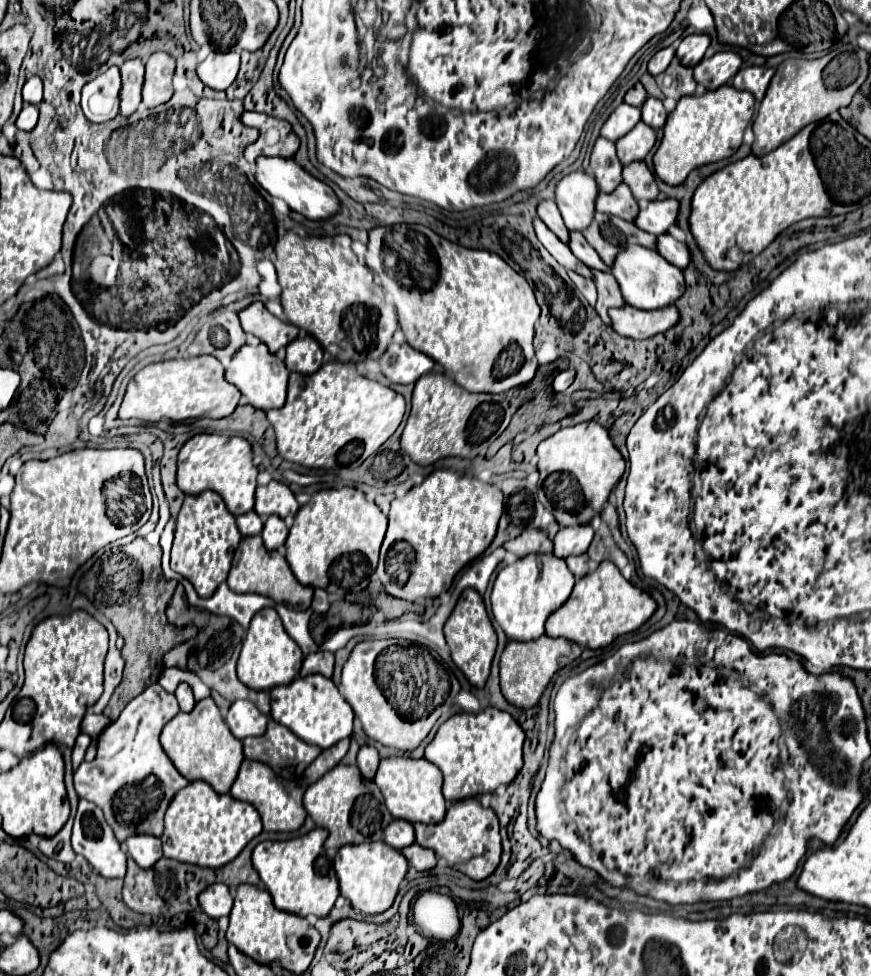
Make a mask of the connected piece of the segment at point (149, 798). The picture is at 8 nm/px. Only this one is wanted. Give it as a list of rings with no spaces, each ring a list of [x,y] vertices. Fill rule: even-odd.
[[[151,684],[149,688],[145,688],[145,692],[141,692],[141,696],[133,698],[121,712],[121,716],[111,722],[101,736],[97,738],[97,758],[93,762],[83,762],[77,770],[75,770],[75,790],[81,798],[97,804],[103,812],[105,818],[109,820],[109,826],[113,828],[115,836],[119,842],[125,842],[127,836],[131,834],[153,834],[153,836],[161,836],[163,832],[163,816],[165,810],[169,806],[169,802],[173,800],[173,796],[185,788],[189,782],[177,772],[177,768],[173,766],[173,762],[169,760],[169,756],[165,754],[159,736],[163,726],[173,720],[173,716],[177,716],[179,704],[175,694],[165,692],[159,684]]]

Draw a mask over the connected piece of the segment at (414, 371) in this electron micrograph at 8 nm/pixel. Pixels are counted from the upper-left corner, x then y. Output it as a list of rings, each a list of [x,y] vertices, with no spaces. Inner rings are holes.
[[[391,342],[385,354],[379,358],[379,364],[383,376],[395,384],[413,384],[435,366],[427,354],[411,348],[407,342]]]

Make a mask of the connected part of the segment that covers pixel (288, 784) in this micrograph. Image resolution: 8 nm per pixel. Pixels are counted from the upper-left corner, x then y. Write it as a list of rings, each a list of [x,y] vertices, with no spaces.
[[[243,760],[239,776],[231,786],[233,798],[249,802],[257,808],[263,820],[263,830],[267,832],[291,832],[305,822],[307,812],[303,808],[303,792],[305,792],[303,784],[285,780],[285,778],[281,780],[279,774],[275,774],[267,764],[257,760]]]

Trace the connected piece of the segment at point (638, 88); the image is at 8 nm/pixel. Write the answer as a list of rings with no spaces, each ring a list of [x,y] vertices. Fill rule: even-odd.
[[[635,84],[635,86],[625,94],[625,102],[631,104],[631,106],[637,106],[637,108],[641,108],[645,100],[647,100],[647,90],[643,88],[643,84]]]

